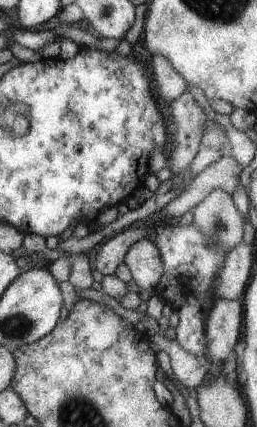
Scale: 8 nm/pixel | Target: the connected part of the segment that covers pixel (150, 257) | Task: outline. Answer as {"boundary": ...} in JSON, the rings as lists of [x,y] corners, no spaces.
{"boundary":[[[147,238],[133,243],[123,257],[123,265],[129,269],[131,280],[140,289],[154,293],[162,273],[159,249],[155,243]]]}

